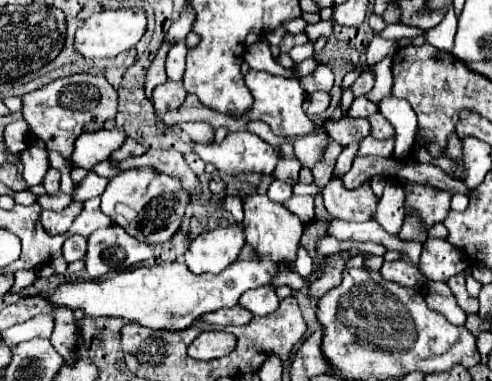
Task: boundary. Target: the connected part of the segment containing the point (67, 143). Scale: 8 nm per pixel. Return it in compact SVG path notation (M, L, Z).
M72 74L58 78L48 86L24 94L24 120L28 122L32 134L40 138L48 150L70 158L74 150L74 140L84 132L96 132L104 128L104 122L116 116L118 96L116 88L102 74Z

